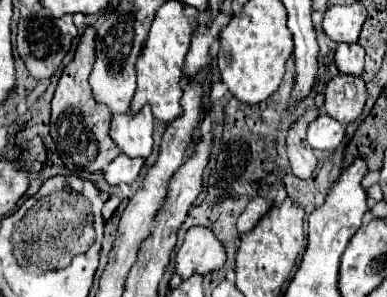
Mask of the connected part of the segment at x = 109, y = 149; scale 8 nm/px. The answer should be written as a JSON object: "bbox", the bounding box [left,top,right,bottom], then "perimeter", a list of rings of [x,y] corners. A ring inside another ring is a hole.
{"bbox":[50,28,120,172],"perimeter":[[[86,28],[86,32],[80,38],[74,60],[64,68],[52,98],[50,136],[56,144],[58,156],[62,158],[64,166],[72,172],[98,172],[120,154],[118,146],[108,136],[112,114],[106,106],[94,102],[88,86],[88,76],[94,64],[94,36],[94,28]]]}

